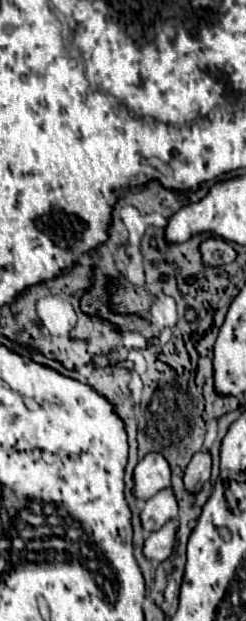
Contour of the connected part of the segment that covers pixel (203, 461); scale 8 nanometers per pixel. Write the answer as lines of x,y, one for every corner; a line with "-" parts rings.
201,450
193,456
193,460
189,462
187,470
185,470
185,488
189,492
199,492
201,486
209,480
211,474
211,454

